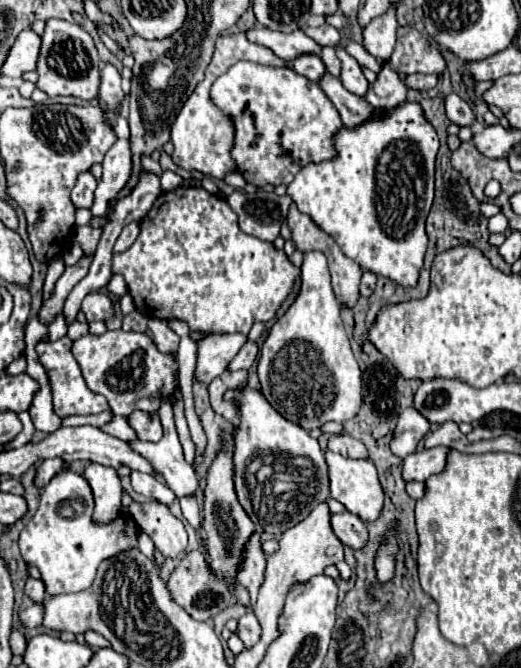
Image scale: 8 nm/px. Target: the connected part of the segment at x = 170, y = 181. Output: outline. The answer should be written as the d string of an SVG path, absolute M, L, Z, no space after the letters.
M164 171L160 179L162 179L162 191L172 191L172 189L182 185L182 177L172 173L172 171Z

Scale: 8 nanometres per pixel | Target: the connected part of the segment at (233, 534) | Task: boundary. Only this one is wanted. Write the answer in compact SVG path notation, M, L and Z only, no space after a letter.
M230 435L230 455L226 453L220 453L218 459L210 465L208 469L208 485L204 489L204 523L202 523L202 531L206 531L204 535L204 545L206 545L206 551L210 555L210 569L220 575L228 585L230 581L234 579L236 575L236 569L238 569L238 563L242 559L240 551L242 551L242 545L246 543L246 539L250 537L250 533L254 531L254 523L250 521L250 517L246 515L246 511L242 509L242 505L238 503L236 499L236 493L234 493L234 483L232 483L232 435Z

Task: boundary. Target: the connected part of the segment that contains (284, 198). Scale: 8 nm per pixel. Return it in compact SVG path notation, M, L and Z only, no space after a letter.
M234 191L232 195L228 195L226 201L238 215L240 229L264 241L274 241L278 237L280 225L286 221L288 207L292 203L288 195L276 195L266 191Z

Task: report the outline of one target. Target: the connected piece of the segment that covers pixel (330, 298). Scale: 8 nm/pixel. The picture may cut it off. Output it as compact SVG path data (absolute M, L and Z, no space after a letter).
M320 251L304 253L300 279L302 283L300 283L300 291L296 299L286 309L286 313L272 325L272 329L268 329L266 333L266 339L258 355L258 377L262 385L262 395L268 399L268 403L282 417L310 431L310 429L320 427L326 421L344 423L356 417L362 405L362 373L352 355L352 349L350 349L350 343L342 325L340 303L334 297L334 291L330 285L330 271L328 271L326 255L322 255Z

